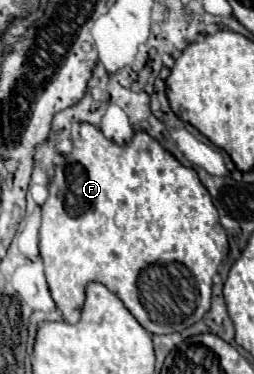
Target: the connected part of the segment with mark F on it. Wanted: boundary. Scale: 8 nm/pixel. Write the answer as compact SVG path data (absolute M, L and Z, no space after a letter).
M81 122L79 138L73 140L73 150L63 156L63 166L55 166L55 174L53 174L53 178L49 182L49 198L41 206L39 250L41 250L43 264L45 264L45 278L47 278L51 296L53 296L57 308L61 310L63 318L69 324L75 324L79 320L81 308L83 308L83 300L85 300L85 286L87 286L87 282L95 280L95 282L105 284L111 292L115 292L115 296L125 304L125 308L135 316L135 320L149 334L171 334L171 332L181 332L181 330L193 326L209 310L209 304L211 304L211 284L213 284L211 280L213 280L213 274L217 272L217 266L225 258L225 254L229 250L229 244L227 244L227 234L225 234L225 230L219 224L219 214L217 214L217 210L215 210L215 206L211 202L211 196L209 196L207 188L201 184L201 180L199 180L199 176L197 176L197 172L193 168L187 168L187 166L179 164L147 132L135 132L131 142L119 146L113 140L105 138L105 134L97 126L93 126L89 122Z

